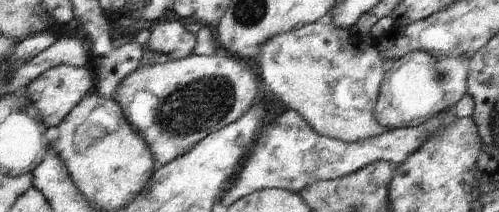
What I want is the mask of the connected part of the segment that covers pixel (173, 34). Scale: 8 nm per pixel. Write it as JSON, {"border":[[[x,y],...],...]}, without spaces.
{"border":[[[161,18],[161,20],[155,21],[150,28],[150,38],[144,45],[144,49],[167,54],[170,61],[183,59],[193,55],[197,42],[197,34],[188,32],[184,26],[185,22],[183,21],[175,22],[175,20],[167,20],[166,18]]]}

